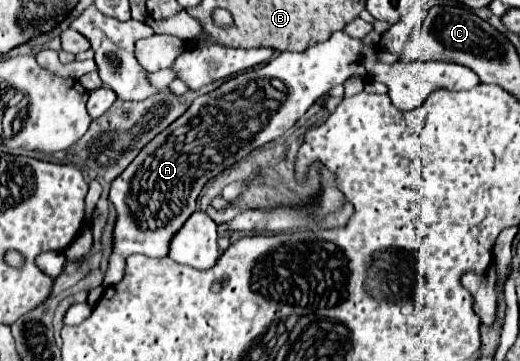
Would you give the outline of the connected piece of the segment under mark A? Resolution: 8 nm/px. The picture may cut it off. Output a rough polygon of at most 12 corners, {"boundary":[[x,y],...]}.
{"boundary":[[344,30],[198,96],[112,182],[102,286],[166,256],[210,178],[354,76],[402,112],[470,90]]}

